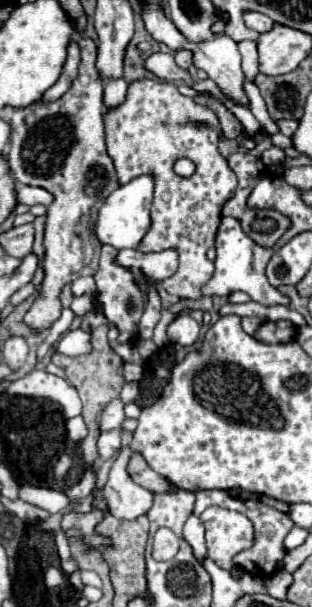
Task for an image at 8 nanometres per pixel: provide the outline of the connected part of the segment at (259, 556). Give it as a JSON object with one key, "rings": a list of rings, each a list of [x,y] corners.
{"rings":[[[198,490],[196,492],[194,514],[200,516],[200,510],[206,510],[210,506],[222,506],[222,508],[228,508],[228,510],[236,510],[236,512],[244,514],[254,524],[254,544],[248,550],[238,552],[234,556],[234,562],[242,570],[246,570],[246,572],[250,572],[258,578],[266,578],[266,576],[274,574],[278,570],[280,562],[282,562],[282,556],[284,556],[284,546],[282,546],[284,536],[294,528],[294,522],[290,520],[290,516],[284,514],[284,512],[278,512],[276,508],[270,508],[270,506],[262,504],[260,500],[254,500],[254,498],[250,498],[250,500],[234,498],[234,496],[228,496],[228,492],[224,492],[224,490]]]}

